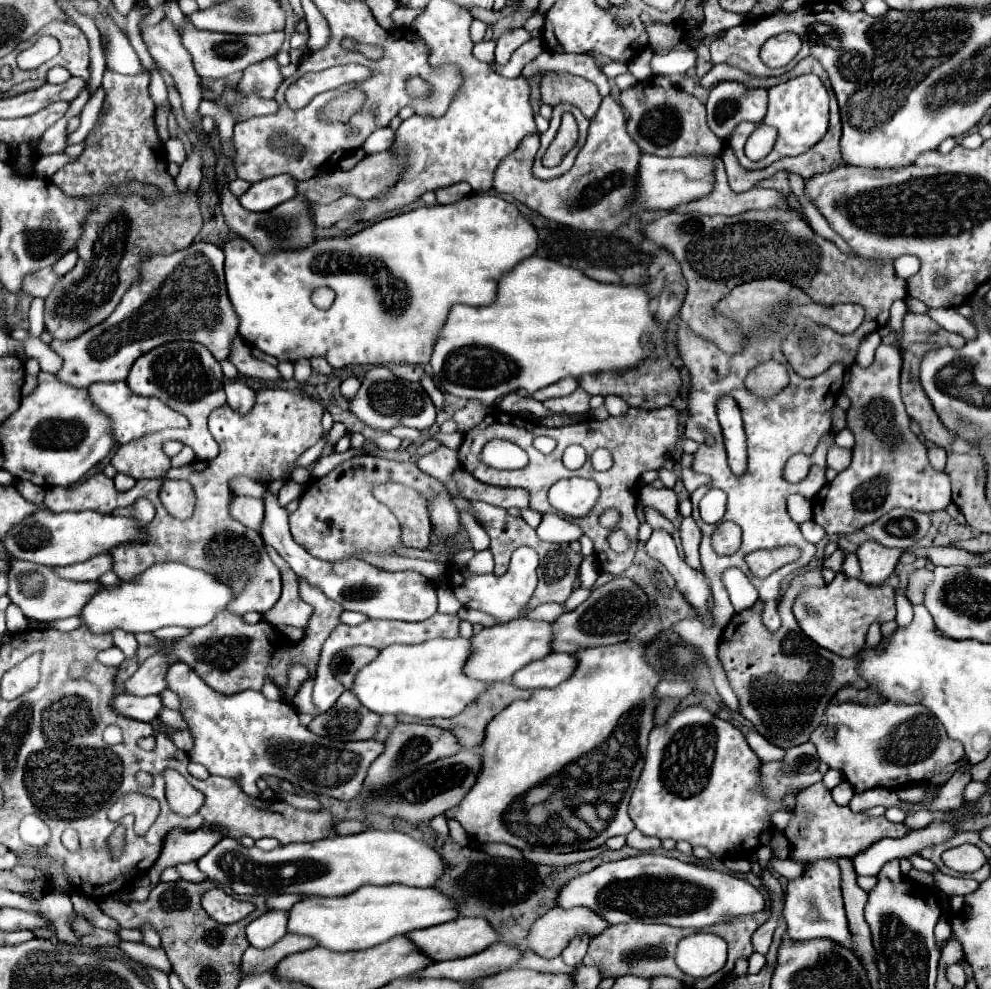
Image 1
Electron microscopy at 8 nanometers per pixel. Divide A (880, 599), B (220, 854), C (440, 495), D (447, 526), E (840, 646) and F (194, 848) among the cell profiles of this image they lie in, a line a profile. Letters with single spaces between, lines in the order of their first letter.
A E
B
C D
F

